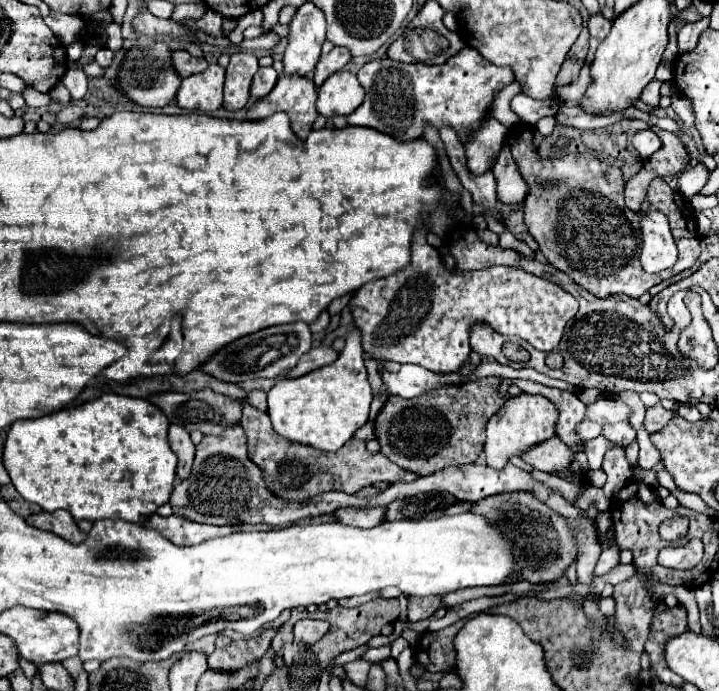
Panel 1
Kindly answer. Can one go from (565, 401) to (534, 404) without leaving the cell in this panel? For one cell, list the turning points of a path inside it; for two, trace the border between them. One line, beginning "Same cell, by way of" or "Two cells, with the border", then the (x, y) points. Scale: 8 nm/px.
Two cells, with the border (522, 392), (530, 393), (533, 395), (542, 395), (543, 397), (549, 398), (557, 406), (557, 409), (559, 410), (558, 423), (556, 428), (557, 436)

